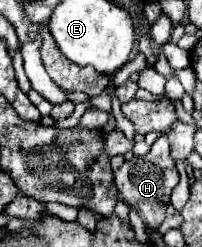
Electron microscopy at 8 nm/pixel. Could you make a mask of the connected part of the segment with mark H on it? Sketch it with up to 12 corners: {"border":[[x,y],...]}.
{"border":[[169,141],[113,173],[119,197],[155,231],[179,173]]}

